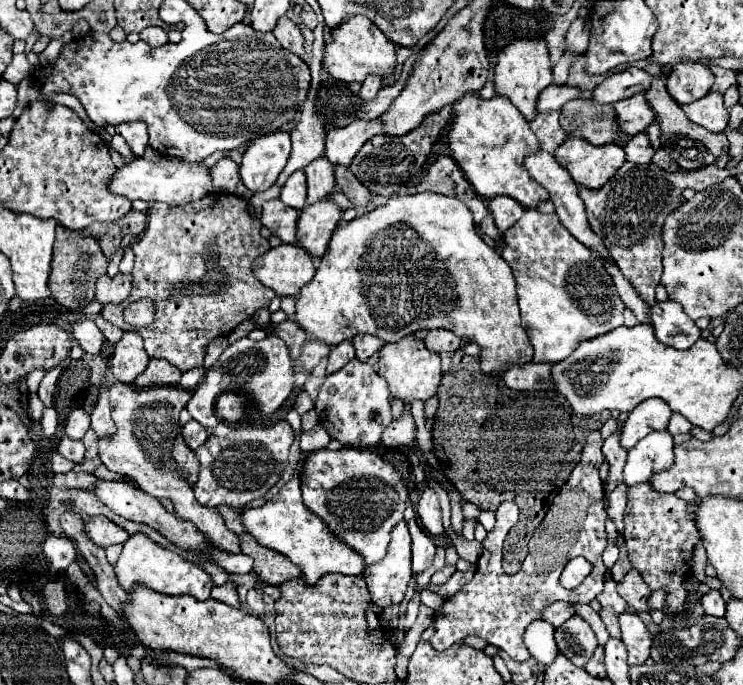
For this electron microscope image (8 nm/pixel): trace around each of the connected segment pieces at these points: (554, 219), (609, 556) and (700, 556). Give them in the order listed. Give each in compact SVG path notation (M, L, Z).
M529 209L507 233L505 233L505 249L503 259L513 271L517 283L517 297L521 309L521 325L525 327L529 341L535 349L533 363L557 363L567 359L579 341L593 339L603 335L619 325L623 325L623 301L617 295L613 279L603 271L599 257L583 247L561 223L555 213L541 213L537 209Z
M607 543L605 551L603 551L603 563L607 565L607 569L613 567L613 563L617 561L617 557L619 557L619 547L615 543Z
M699 541L693 549L693 557L691 557L691 569L693 575L697 577L697 581L705 581L705 563L707 563L707 555L703 549L703 543Z

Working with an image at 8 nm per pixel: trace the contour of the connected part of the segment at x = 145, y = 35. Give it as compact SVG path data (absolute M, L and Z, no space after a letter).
M147 27L139 33L141 41L145 41L149 47L161 47L165 45L169 39L167 39L167 31L163 27Z

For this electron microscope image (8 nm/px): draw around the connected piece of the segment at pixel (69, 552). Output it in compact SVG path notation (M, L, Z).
M47 537L47 541L45 541L45 557L53 565L59 565L59 569L65 569L75 561L77 551L75 551L75 545L73 545L73 541L69 537Z

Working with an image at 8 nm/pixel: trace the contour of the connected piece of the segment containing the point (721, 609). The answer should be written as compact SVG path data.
M711 589L707 595L703 595L701 605L703 605L707 615L715 615L715 617L725 615L725 601L723 601L723 597L721 597L721 593L717 589Z

